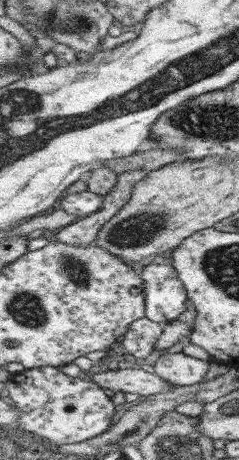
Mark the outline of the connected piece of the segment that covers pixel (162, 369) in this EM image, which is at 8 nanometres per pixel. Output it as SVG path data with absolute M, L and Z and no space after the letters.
M183 352L166 354L156 358L155 373L162 379L170 381L175 387L191 386L204 381L210 360L204 361L185 355Z

